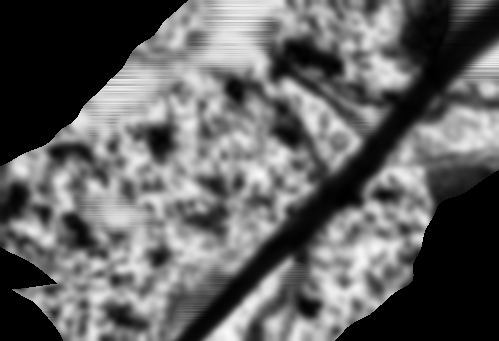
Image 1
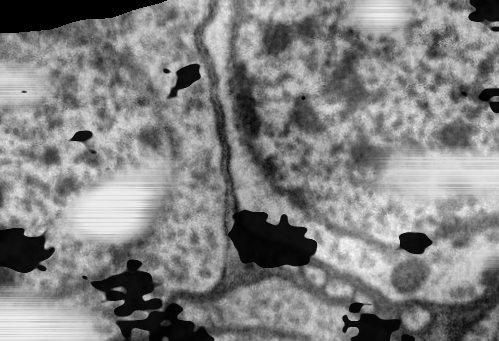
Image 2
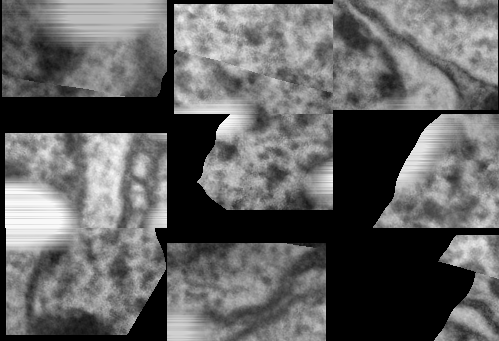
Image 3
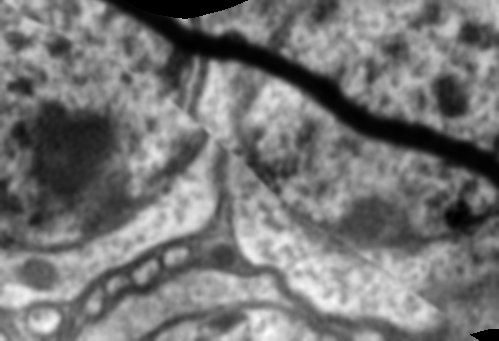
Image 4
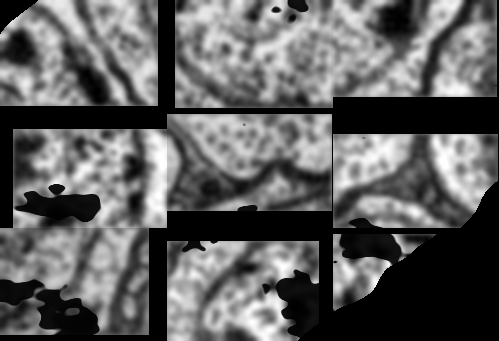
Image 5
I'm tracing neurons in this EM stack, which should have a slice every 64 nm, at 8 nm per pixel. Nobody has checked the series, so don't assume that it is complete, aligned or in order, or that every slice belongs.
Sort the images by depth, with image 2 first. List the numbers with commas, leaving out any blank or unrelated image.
2, 5, 3, 4, 1

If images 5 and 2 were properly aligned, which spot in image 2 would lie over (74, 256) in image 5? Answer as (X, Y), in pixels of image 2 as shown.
(369, 229)

